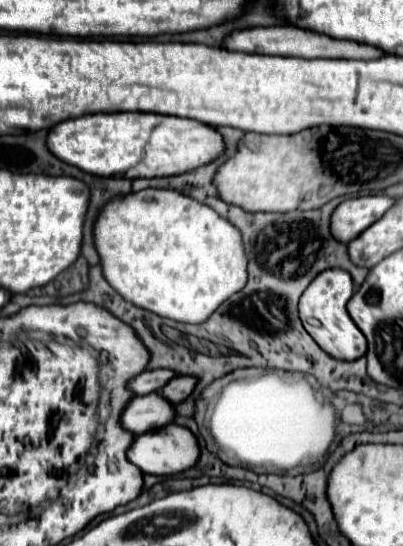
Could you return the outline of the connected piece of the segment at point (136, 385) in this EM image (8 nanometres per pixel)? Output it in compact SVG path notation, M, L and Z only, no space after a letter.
M143 370L141 374L133 376L133 380L127 382L127 388L137 396L159 392L173 376L175 374L171 370Z

